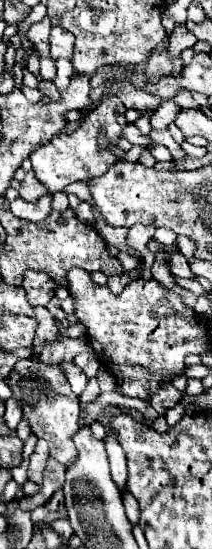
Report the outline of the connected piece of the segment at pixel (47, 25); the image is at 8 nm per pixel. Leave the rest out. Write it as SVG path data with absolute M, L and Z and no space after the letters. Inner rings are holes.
M48 16L38 23L34 23L28 29L28 39L32 45L38 49L40 57L50 57L50 45L48 45L48 35L51 32L51 21Z

